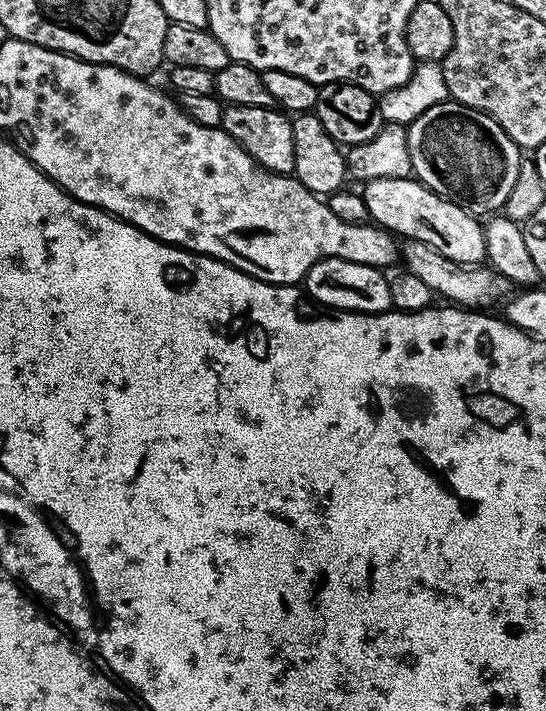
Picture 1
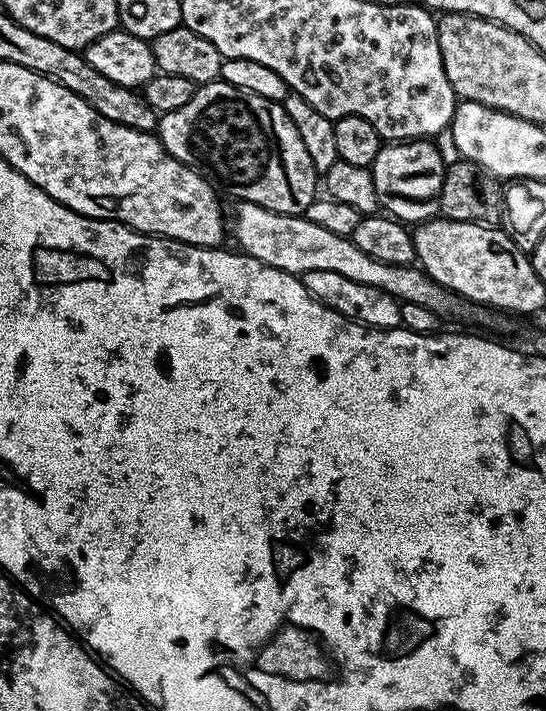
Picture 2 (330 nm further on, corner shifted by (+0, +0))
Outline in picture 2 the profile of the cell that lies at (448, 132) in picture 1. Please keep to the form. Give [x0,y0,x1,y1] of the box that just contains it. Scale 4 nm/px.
[370,138,446,226]

